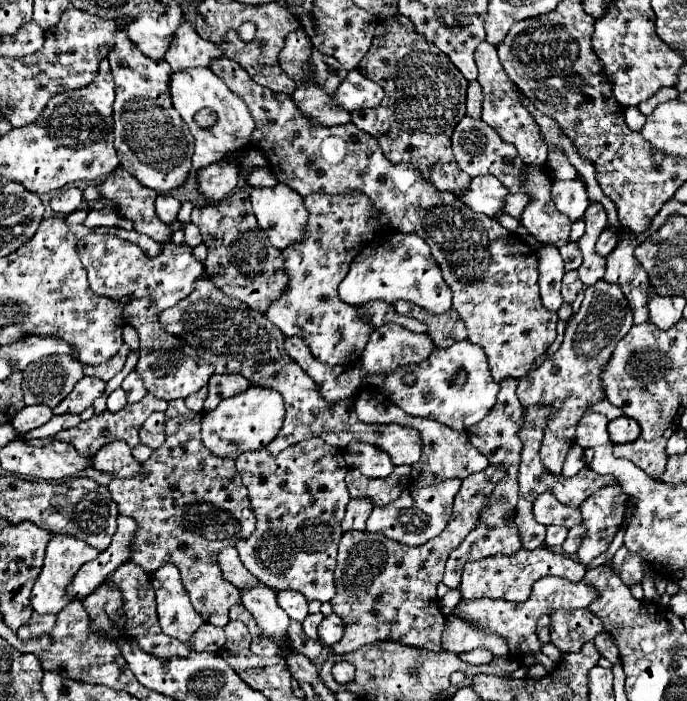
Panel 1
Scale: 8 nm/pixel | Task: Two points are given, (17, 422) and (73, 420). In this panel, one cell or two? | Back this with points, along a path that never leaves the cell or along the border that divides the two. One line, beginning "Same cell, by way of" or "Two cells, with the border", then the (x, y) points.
Two cells, with the border (17, 434), (28, 434), (32, 429), (44, 426), (46, 423), (48, 423), (48, 421), (50, 421), (50, 419), (52, 419), (52, 417), (55, 414)

